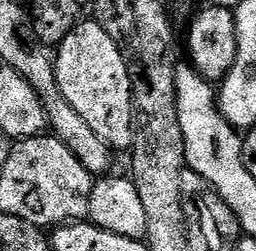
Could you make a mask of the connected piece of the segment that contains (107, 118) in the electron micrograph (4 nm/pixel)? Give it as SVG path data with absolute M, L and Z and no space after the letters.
M85 21L59 43L54 60L59 91L73 112L77 112L112 151L130 151L135 140L131 77L117 44L113 44L113 36L109 36L98 22Z

